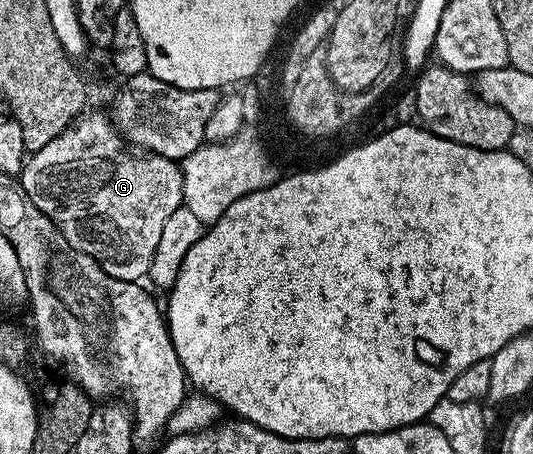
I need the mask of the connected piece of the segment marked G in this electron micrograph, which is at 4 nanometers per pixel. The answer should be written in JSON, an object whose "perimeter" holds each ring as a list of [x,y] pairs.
{"perimeter":[[[89,113],[79,116],[70,128],[52,139],[52,143],[27,156],[20,174],[20,189],[41,213],[52,219],[73,249],[97,261],[109,277],[141,282],[150,272],[164,223],[168,223],[172,211],[183,208],[182,166],[149,151],[138,155],[142,157],[133,157],[113,120],[107,114],[105,117],[102,113]]]}

